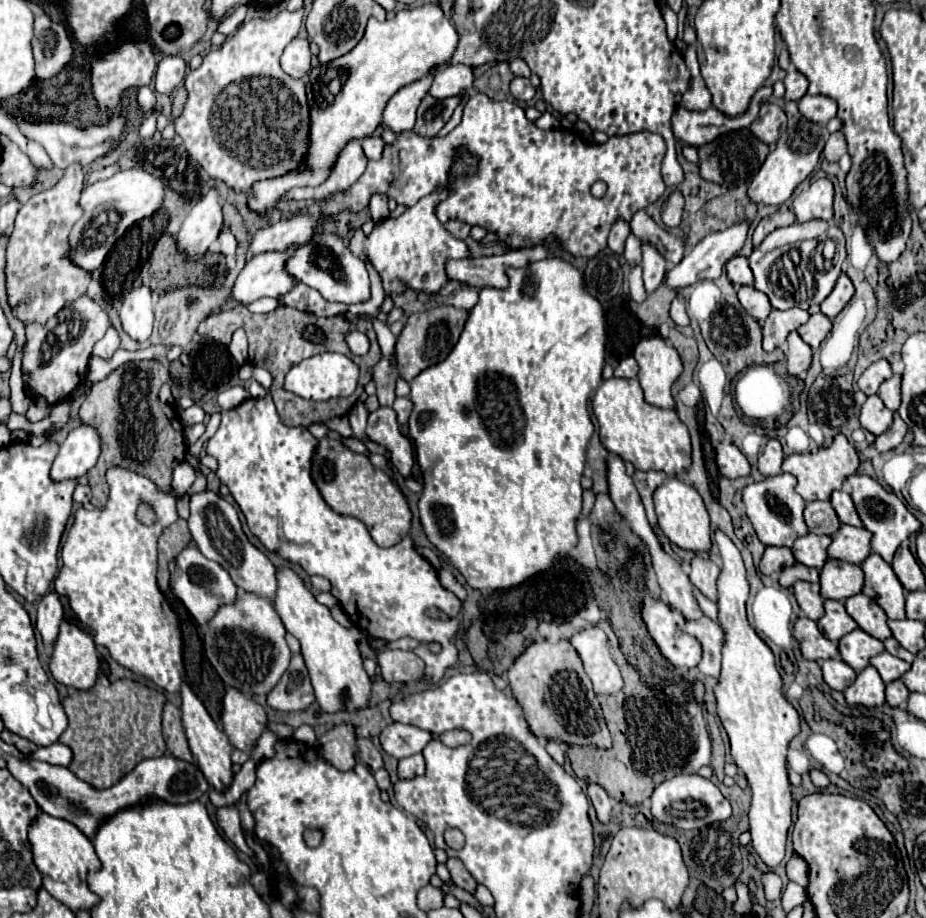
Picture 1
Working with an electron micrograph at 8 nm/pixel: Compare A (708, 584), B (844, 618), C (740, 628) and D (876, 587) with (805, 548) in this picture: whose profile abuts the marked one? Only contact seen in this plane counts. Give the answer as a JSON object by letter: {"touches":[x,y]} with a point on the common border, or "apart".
{"A":"apart","B":"apart","C":"apart","D":"apart"}

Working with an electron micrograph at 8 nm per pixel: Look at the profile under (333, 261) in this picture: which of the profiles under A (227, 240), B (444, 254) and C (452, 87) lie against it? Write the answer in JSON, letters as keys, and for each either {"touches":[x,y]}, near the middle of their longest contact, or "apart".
{"A":"apart","B":{"touches":[353,253]},"C":"apart"}

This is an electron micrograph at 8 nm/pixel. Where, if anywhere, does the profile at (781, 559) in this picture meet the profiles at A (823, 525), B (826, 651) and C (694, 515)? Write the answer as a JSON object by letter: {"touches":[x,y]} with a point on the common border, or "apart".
{"A":"apart","B":"apart","C":"apart"}

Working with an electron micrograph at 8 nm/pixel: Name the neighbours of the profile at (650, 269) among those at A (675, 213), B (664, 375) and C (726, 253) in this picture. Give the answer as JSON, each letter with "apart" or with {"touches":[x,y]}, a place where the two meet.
{"A":"apart","B":"apart","C":{"touches":[666,273]}}

